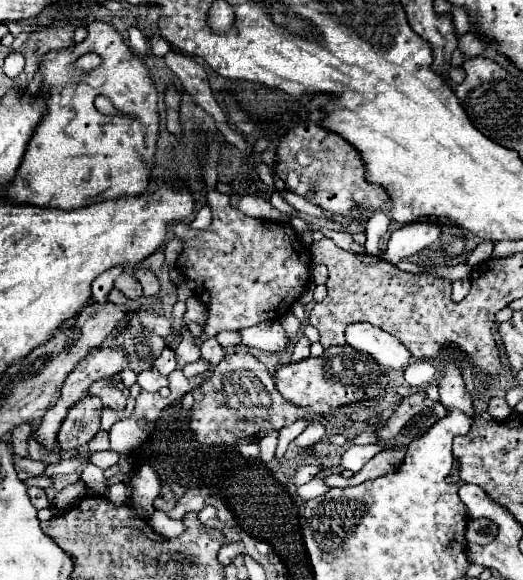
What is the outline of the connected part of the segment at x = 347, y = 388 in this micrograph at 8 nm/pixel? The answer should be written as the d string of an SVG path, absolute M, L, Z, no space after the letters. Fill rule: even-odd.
M346 345L328 347L322 357L308 357L296 363L278 365L274 371L274 383L286 401L302 407L310 417L326 417L338 405L384 395L388 385L386 373L388 369L376 365L372 357Z

